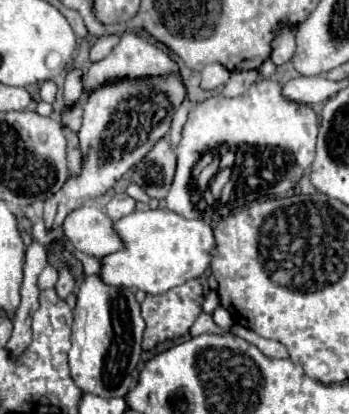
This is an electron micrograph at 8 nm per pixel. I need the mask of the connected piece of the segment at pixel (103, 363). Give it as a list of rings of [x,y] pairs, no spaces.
[[[100,274],[86,276],[78,290],[72,324],[72,348],[68,364],[76,386],[94,396],[124,398],[138,380],[138,362],[142,354],[144,318],[140,304],[130,288],[114,288],[102,280]]]

